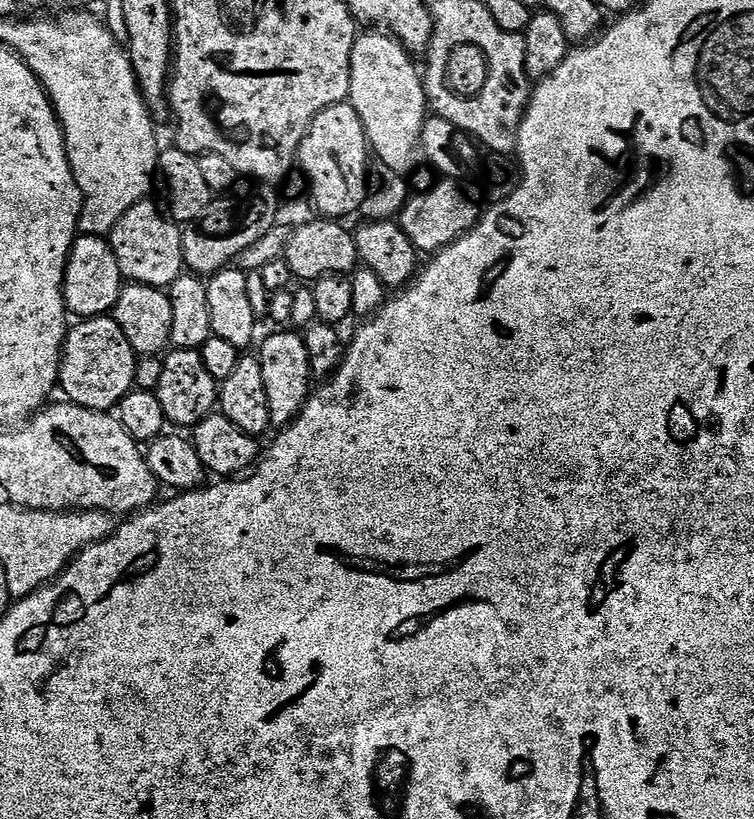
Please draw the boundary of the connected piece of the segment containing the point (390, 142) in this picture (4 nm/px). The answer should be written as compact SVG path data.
M368 30L365 34L357 35L356 41L354 42L354 50L350 54L350 94L348 95L348 100L354 106L354 110L358 110L358 118L362 118L362 126L364 127L364 133L368 139L368 147L376 156L381 160L383 167L389 172L398 172L401 174L408 174L408 171L416 164L416 156L418 160L418 153L421 151L420 147L420 135L424 129L424 122L426 117L429 115L430 108L428 103L428 95L424 93L424 81L422 79L421 73L418 71L418 64L416 64L413 57L410 55L407 48L396 39L395 36L389 34L384 30Z

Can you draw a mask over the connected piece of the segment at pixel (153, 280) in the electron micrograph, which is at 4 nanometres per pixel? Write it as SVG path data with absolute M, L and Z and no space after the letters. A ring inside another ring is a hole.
M151 199L140 200L112 227L110 243L118 258L121 277L133 284L167 290L175 280L185 275L181 225L152 205Z

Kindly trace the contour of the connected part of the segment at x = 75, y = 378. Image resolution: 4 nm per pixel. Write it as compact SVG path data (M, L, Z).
M111 315L93 316L73 323L64 338L64 350L60 358L59 391L65 392L71 403L79 408L95 412L115 409L136 383L136 351L126 342L122 326Z

